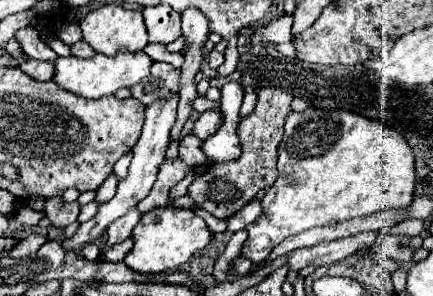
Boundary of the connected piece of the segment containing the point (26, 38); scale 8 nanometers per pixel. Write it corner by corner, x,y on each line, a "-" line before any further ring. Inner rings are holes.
34,27
20,29
16,33
16,39
20,41
24,53
30,55
32,59
40,59
40,61
48,61
48,63
54,63
58,59
58,55
38,39
38,31

